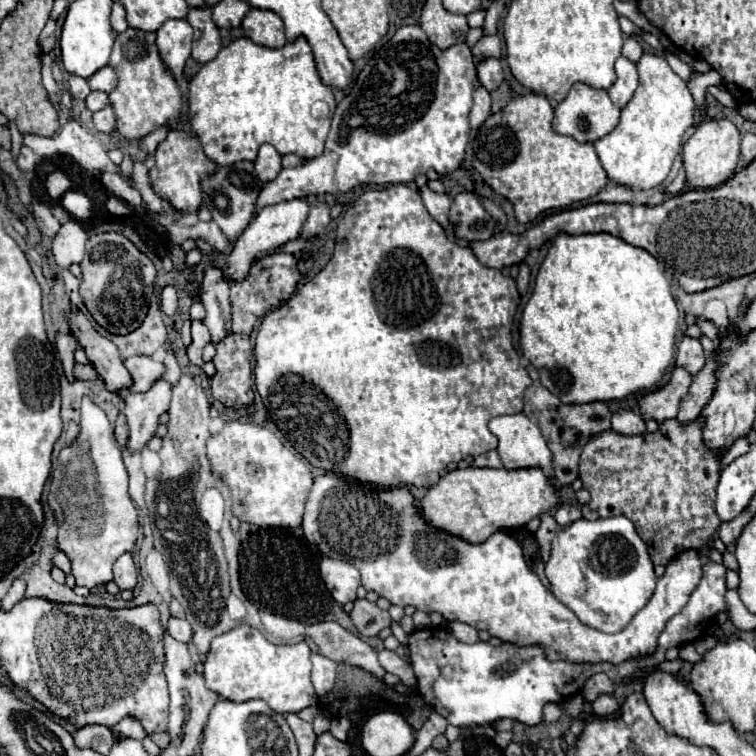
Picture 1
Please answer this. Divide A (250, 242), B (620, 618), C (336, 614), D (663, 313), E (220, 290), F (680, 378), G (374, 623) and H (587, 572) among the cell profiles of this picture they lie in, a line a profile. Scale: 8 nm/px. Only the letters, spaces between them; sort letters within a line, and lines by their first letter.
A
B H
C
D
E
F
G

